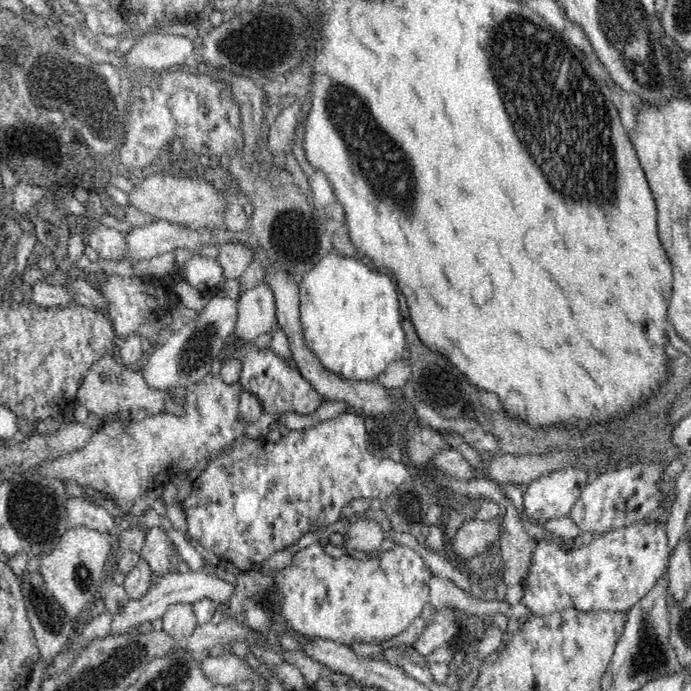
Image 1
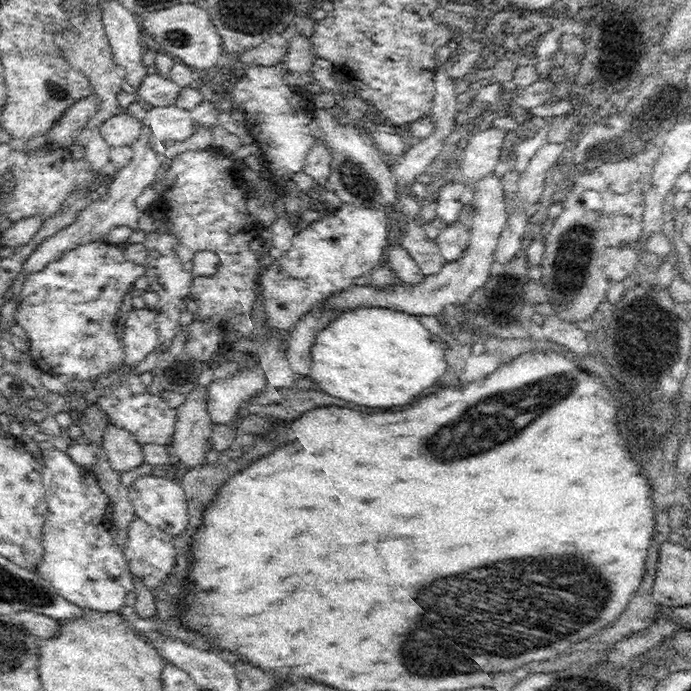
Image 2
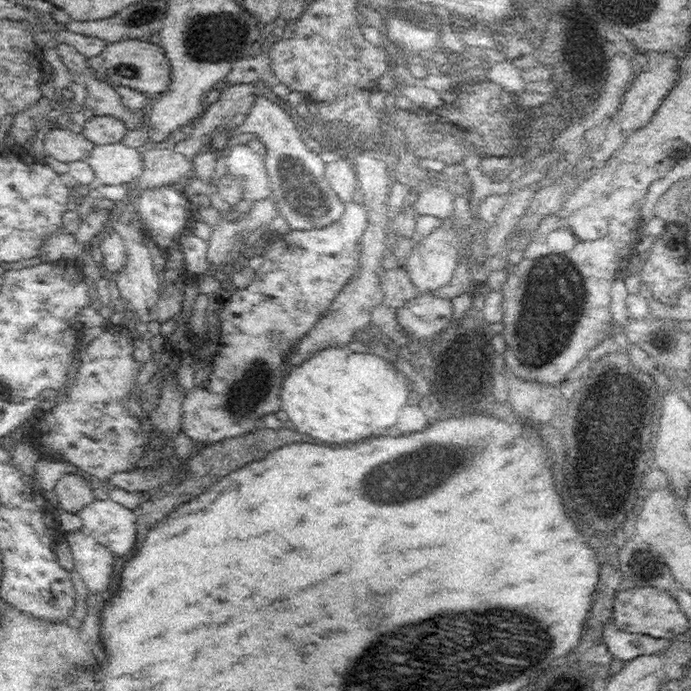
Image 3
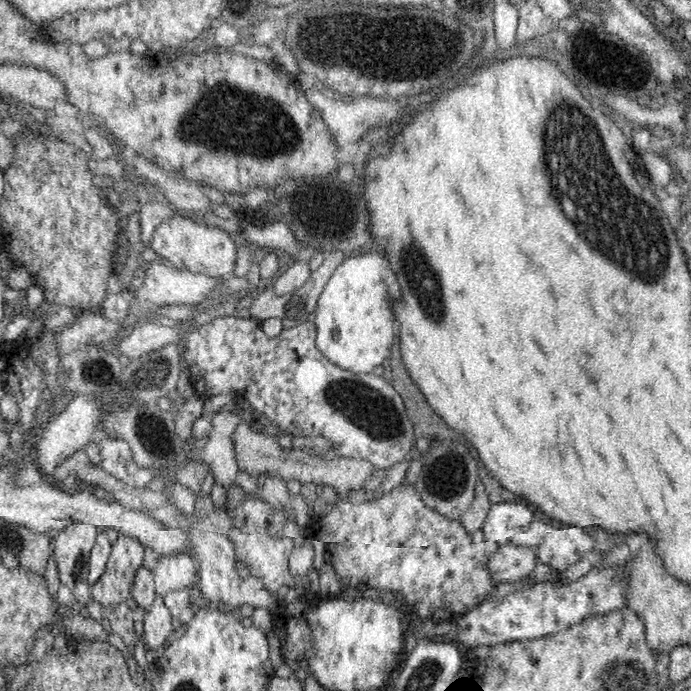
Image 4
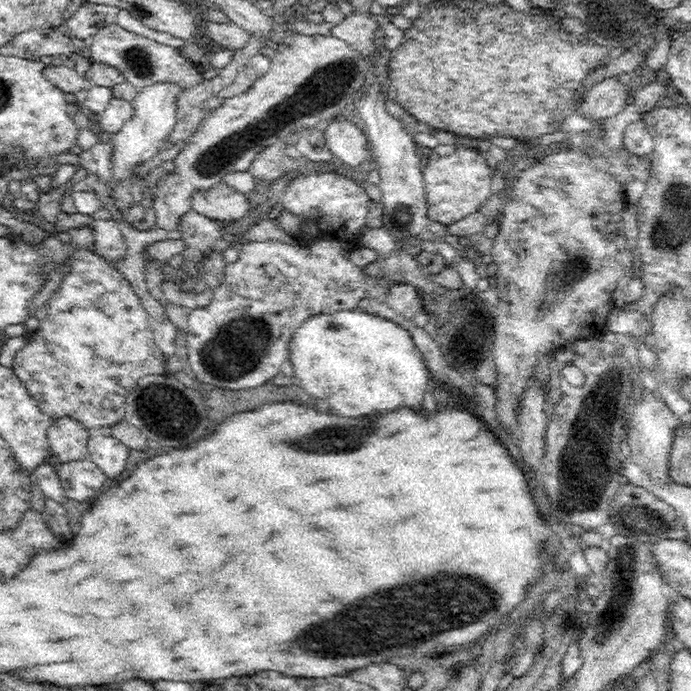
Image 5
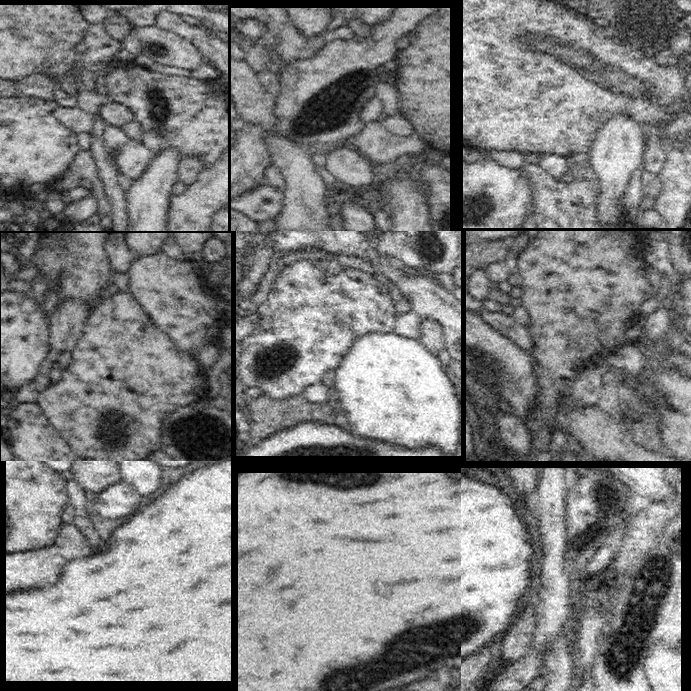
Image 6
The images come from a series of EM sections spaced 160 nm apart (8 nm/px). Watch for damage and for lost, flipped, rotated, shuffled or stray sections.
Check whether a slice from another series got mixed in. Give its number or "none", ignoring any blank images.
none

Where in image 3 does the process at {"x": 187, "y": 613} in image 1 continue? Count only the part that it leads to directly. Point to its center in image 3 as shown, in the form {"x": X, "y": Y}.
{"x": 66, "y": 146}

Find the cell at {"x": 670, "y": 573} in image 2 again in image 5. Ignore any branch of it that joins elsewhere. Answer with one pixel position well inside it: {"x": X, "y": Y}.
{"x": 687, "y": 571}

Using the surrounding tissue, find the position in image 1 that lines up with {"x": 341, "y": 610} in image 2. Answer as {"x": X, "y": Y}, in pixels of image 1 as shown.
{"x": 600, "y": 301}

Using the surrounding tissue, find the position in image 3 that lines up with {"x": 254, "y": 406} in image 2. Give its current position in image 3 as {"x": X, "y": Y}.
{"x": 221, "y": 436}

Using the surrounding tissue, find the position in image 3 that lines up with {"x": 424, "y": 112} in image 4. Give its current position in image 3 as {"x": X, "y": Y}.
{"x": 529, "y": 506}

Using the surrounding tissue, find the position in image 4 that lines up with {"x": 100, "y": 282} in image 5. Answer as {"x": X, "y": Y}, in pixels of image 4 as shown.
{"x": 349, "y": 561}

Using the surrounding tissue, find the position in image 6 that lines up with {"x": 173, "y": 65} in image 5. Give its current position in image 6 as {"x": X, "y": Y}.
{"x": 189, "y": 97}

